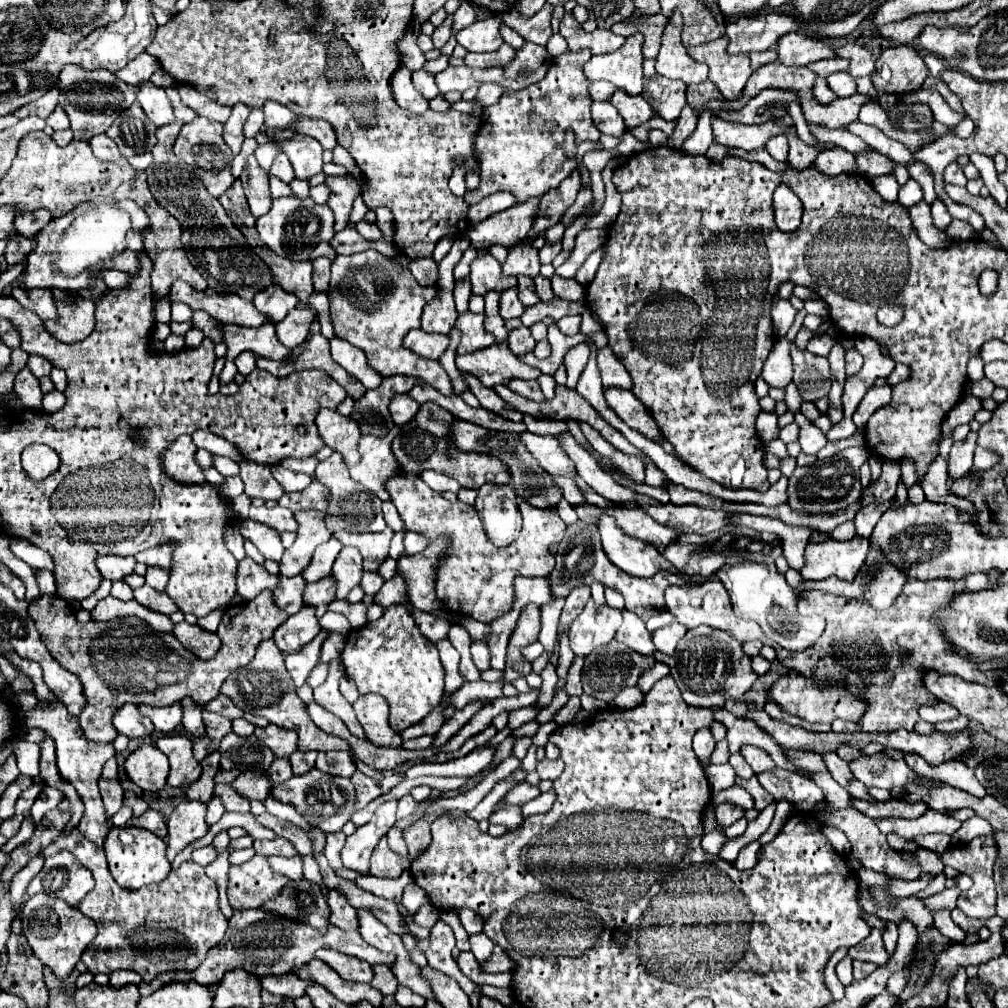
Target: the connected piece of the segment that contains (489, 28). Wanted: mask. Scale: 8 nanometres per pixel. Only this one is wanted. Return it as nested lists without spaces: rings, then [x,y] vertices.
[[[489,16],[485,20],[477,20],[471,26],[463,28],[455,38],[467,52],[495,52],[503,40],[499,36],[501,16]]]

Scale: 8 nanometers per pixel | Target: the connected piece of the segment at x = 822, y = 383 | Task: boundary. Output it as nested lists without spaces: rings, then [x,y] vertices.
[[[791,344],[791,360],[793,360],[793,380],[799,386],[799,392],[805,402],[815,402],[827,396],[831,386],[829,362],[823,356],[811,354],[807,350],[799,350]]]

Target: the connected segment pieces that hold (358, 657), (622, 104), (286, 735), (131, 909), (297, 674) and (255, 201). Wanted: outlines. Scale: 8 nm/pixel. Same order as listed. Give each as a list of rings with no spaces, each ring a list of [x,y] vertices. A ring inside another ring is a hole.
[[[407,604],[389,606],[385,608],[385,614],[379,620],[369,622],[361,630],[351,630],[347,636],[345,648],[341,652],[341,662],[343,662],[347,678],[351,678],[357,684],[357,690],[361,694],[375,692],[375,694],[381,694],[389,702],[389,726],[395,732],[403,732],[405,728],[423,720],[443,698],[443,666],[439,662],[439,650],[433,642],[429,642],[419,632],[419,628],[415,626],[409,614]]]
[[[617,90],[611,96],[611,102],[619,110],[619,114],[623,116],[627,128],[641,126],[653,116],[653,110],[651,110],[651,106],[647,104],[647,100],[643,96],[631,96],[623,90]]]
[[[267,724],[265,728],[255,728],[255,736],[259,742],[271,748],[275,756],[287,758],[297,750],[297,732],[293,730],[283,730],[275,724]]]
[[[75,830],[75,834],[67,834],[67,838],[57,838],[43,852],[47,858],[59,850],[69,850],[93,872],[95,878],[95,888],[77,906],[77,910],[91,918],[99,930],[95,940],[81,956],[91,974],[111,974],[113,970],[127,968],[135,970],[145,982],[149,982],[157,972],[191,970],[199,966],[199,962],[203,962],[207,956],[207,950],[223,940],[227,918],[219,910],[217,886],[199,864],[191,860],[183,862],[159,884],[143,886],[139,890],[125,890],[111,878],[105,852],[91,846],[91,842],[87,842],[79,830]],[[157,932],[169,932],[169,948],[161,950],[155,946]],[[131,948],[137,948],[137,952],[131,952]]]
[[[323,630],[323,632],[319,632],[311,640],[311,644],[303,646],[301,652],[289,654],[285,658],[285,666],[287,666],[287,670],[289,670],[289,674],[291,674],[293,682],[295,682],[295,686],[303,686],[305,678],[309,676],[309,672],[313,670],[313,666],[319,662],[319,654],[321,654],[321,646],[323,646],[325,638],[327,638],[327,632]]]
[[[249,156],[247,160],[247,166],[243,168],[243,174],[241,174],[241,184],[243,184],[243,190],[245,190],[245,196],[249,200],[249,208],[251,208],[251,214],[255,218],[267,214],[271,210],[271,192],[269,192],[269,172],[265,172],[255,156]]]

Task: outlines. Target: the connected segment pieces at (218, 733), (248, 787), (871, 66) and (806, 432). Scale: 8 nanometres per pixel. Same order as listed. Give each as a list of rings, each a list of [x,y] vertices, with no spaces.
[[[205,712],[203,720],[205,720],[205,726],[207,726],[207,736],[211,736],[211,738],[221,740],[227,732],[231,732],[231,720],[227,720],[223,716]]]
[[[253,770],[241,772],[237,776],[237,780],[233,782],[233,786],[235,786],[235,790],[239,790],[239,794],[245,794],[251,800],[265,800],[271,792],[271,782],[269,782],[267,774],[253,772]]]
[[[845,44],[843,48],[837,50],[837,56],[847,56],[851,60],[849,64],[849,72],[853,78],[859,78],[859,76],[869,76],[875,72],[875,60],[871,56],[871,52],[861,46],[861,44]]]
[[[797,412],[795,415],[795,422],[801,426],[801,434],[799,434],[799,444],[803,448],[805,454],[817,454],[825,444],[827,444],[827,438],[825,434],[815,428],[801,412]]]

